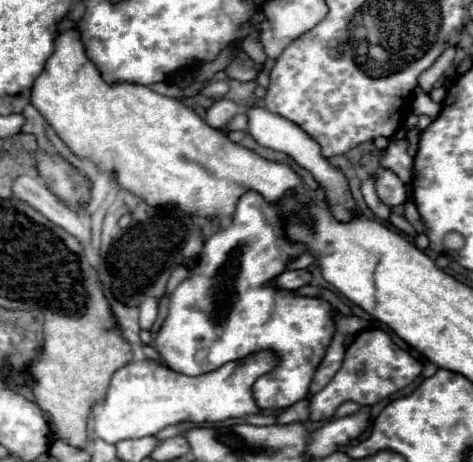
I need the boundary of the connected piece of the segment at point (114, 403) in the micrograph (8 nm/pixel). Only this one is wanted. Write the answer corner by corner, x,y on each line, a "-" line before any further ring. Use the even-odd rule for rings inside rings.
268,349
252,353
242,361
230,361
210,373
202,373
196,377
174,373
174,369
154,359
128,363
112,375
106,399
94,415
94,433
108,443
118,443
122,439
156,435
170,425
202,425
244,415
256,415
260,413
260,409
254,401
252,385
258,377
270,373
274,365
278,365
278,357

